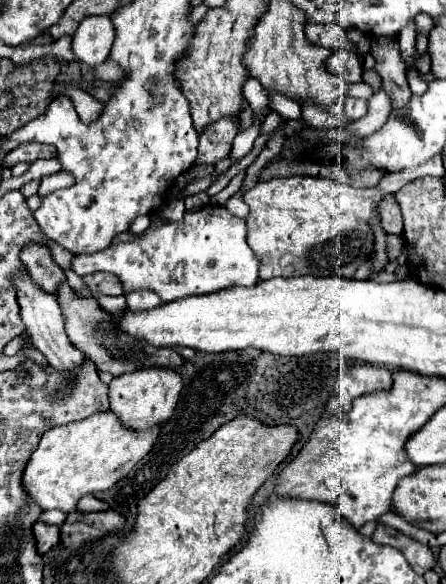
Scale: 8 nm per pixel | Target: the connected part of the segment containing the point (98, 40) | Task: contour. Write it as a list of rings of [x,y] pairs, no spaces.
[[[88,16],[80,22],[72,36],[72,52],[88,66],[108,60],[116,32],[110,16]]]

